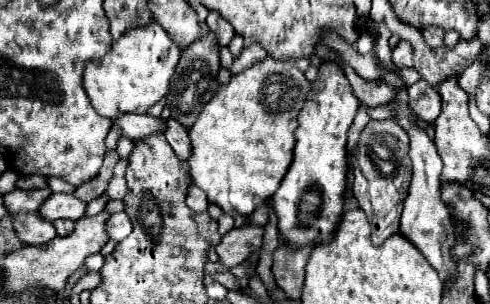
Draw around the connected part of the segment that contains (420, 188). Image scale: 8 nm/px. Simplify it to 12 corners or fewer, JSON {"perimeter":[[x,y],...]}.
{"perimeter":[[407,87],[393,119],[409,135],[413,179],[401,233],[447,281],[455,229],[441,201],[441,159],[417,127]]}

